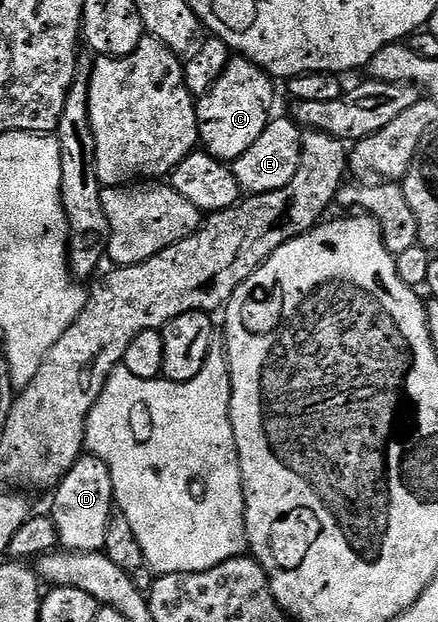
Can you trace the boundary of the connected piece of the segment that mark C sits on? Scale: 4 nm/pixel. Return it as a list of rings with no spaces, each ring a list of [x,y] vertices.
[[[244,57],[234,58],[212,90],[197,99],[197,133],[200,146],[226,165],[232,165],[235,160],[243,157],[251,149],[251,145],[255,145],[255,141],[263,137],[263,129],[267,129],[267,125],[275,118],[273,106],[277,103],[276,86],[278,84],[265,68],[258,67]]]

